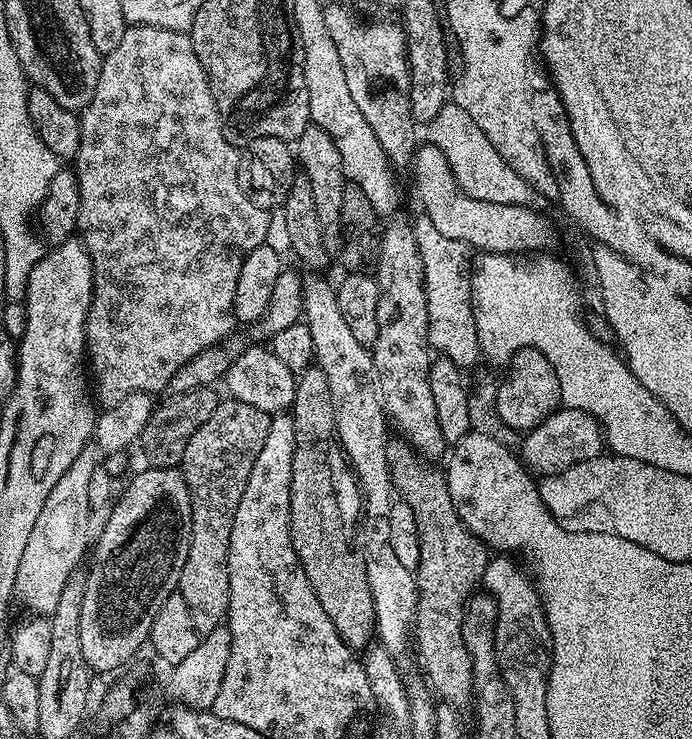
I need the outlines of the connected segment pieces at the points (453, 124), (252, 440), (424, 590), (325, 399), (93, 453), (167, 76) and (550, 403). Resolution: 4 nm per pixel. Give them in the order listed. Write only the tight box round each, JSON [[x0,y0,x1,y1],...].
[[426,102,534,207],[178,399,269,634],[386,438,490,710],[290,366,377,650],[14,442,101,617],[74,24,269,408],[496,348,561,431]]

